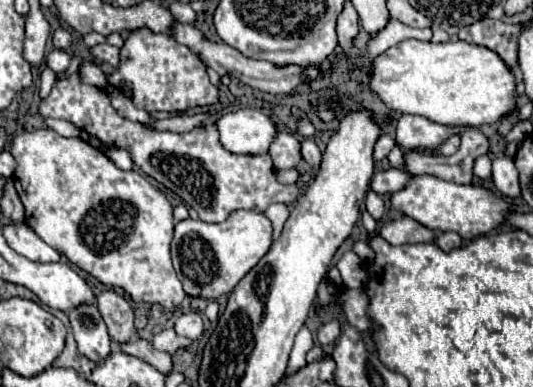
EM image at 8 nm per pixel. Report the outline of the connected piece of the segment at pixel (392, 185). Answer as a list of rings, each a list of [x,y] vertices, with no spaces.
[[[389,168],[389,170],[381,170],[381,172],[377,172],[373,178],[371,178],[371,190],[373,192],[377,192],[377,194],[393,194],[393,192],[397,192],[397,190],[401,190],[405,184],[407,184],[407,180],[409,180],[411,176],[405,172],[405,170],[401,170],[401,168]]]

